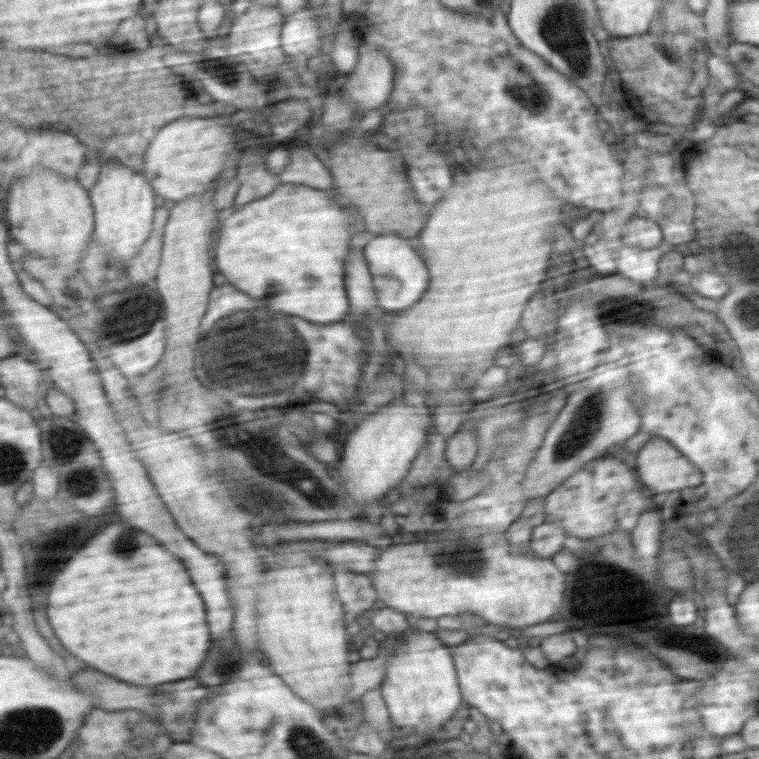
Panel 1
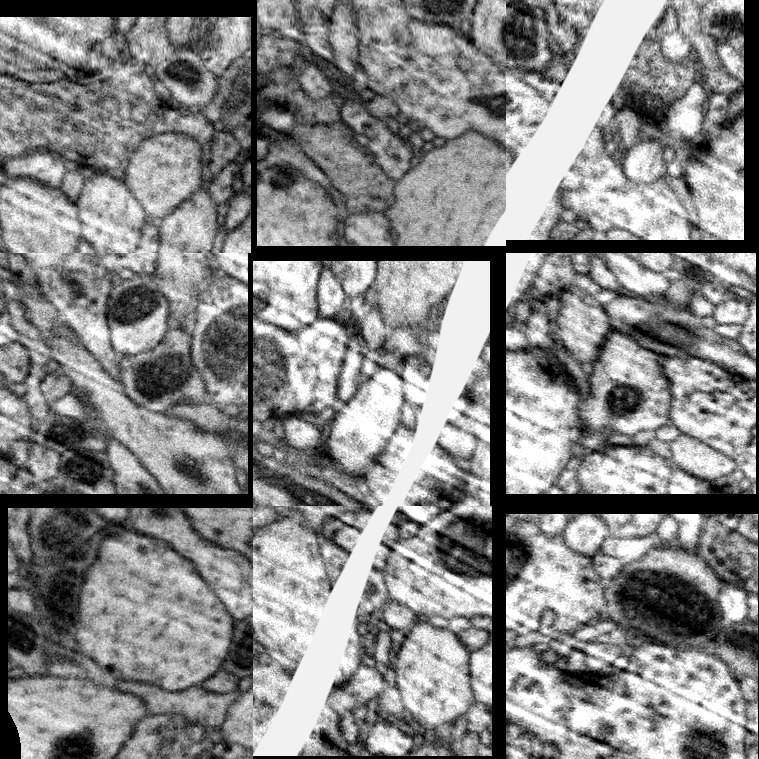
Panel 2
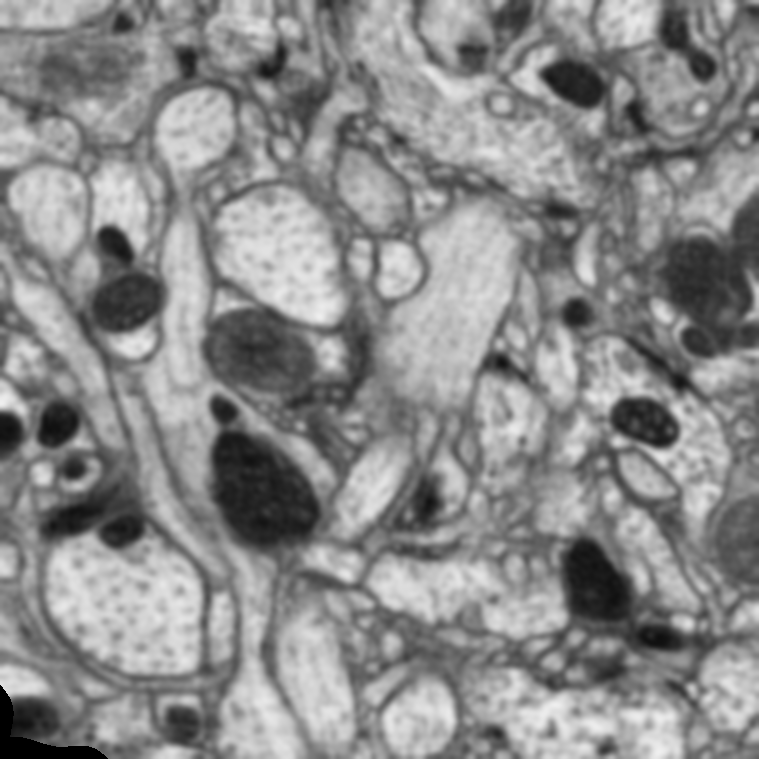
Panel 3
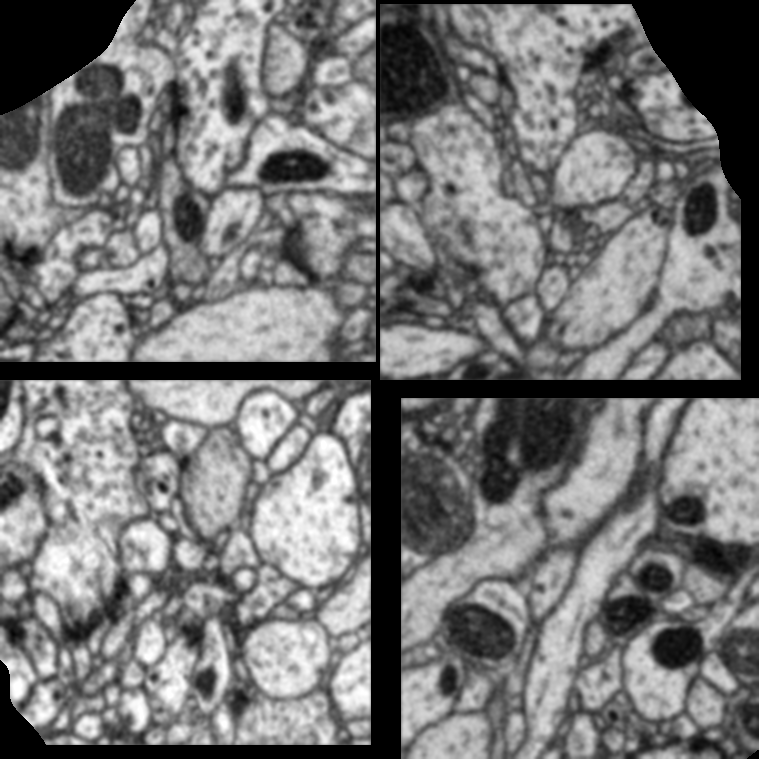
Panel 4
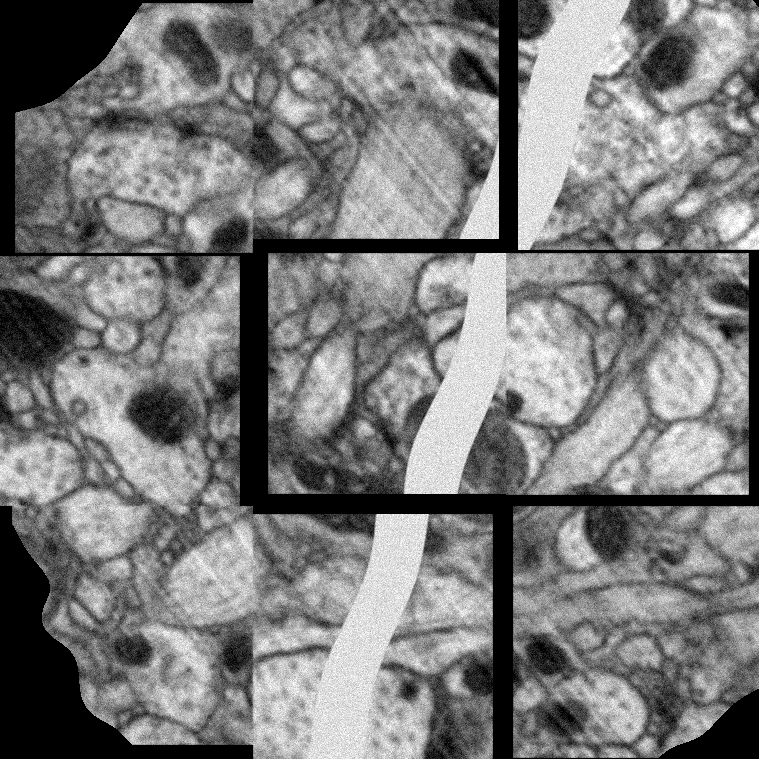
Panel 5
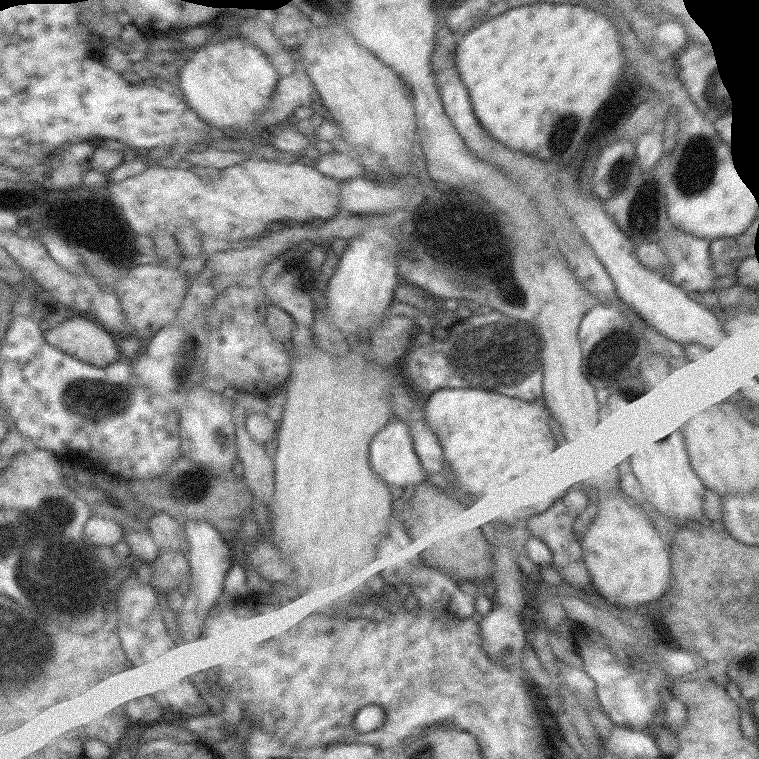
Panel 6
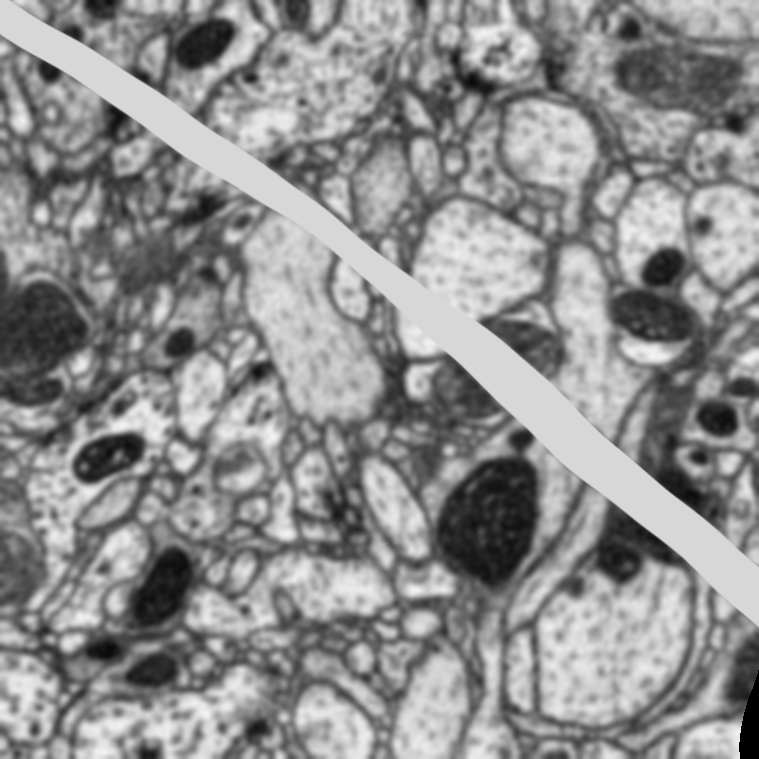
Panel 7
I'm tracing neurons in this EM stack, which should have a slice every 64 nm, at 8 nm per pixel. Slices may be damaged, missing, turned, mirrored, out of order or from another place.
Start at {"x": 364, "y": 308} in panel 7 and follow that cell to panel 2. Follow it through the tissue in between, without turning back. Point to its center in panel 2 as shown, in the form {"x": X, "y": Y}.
{"x": 368, "y": 235}

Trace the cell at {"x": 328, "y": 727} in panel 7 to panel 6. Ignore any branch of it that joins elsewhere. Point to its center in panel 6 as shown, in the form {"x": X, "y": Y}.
{"x": 225, "y": 85}

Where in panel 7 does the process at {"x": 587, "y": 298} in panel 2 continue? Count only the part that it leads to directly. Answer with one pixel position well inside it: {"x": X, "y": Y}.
{"x": 199, "y": 385}

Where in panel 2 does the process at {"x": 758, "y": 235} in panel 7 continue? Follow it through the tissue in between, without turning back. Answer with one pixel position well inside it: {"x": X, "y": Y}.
{"x": 41, "y": 224}

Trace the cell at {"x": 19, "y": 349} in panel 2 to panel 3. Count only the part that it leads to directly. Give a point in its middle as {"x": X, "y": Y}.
{"x": 26, "y": 361}

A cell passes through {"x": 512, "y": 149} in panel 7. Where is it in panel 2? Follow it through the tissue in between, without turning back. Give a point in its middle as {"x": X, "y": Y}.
{"x": 166, "y": 170}

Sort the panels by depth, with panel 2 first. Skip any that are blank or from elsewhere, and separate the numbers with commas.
2, 5, 1, 4, 6, 3, 7

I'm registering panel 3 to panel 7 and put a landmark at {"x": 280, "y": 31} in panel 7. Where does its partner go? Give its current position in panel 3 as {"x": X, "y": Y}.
{"x": 496, "y": 79}

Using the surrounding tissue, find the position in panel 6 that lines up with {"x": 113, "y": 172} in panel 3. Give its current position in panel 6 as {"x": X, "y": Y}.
{"x": 681, "y": 496}

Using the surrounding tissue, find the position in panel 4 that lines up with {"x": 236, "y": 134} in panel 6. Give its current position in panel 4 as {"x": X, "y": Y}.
{"x": 554, "y": 192}

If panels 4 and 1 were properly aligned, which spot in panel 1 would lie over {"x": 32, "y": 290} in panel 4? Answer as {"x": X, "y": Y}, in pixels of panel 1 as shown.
{"x": 650, "y": 142}

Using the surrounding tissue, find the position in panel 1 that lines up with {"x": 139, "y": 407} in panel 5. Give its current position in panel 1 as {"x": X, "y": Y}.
{"x": 480, "y": 568}

